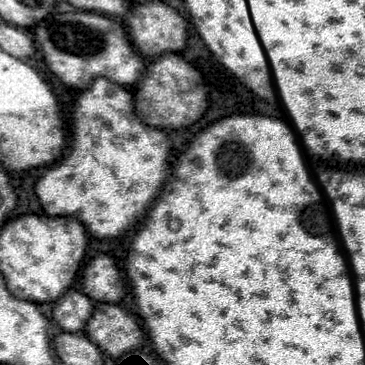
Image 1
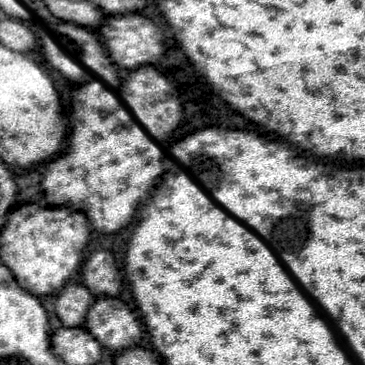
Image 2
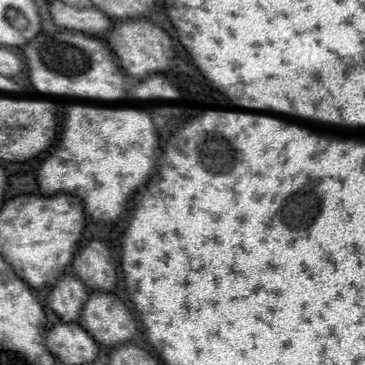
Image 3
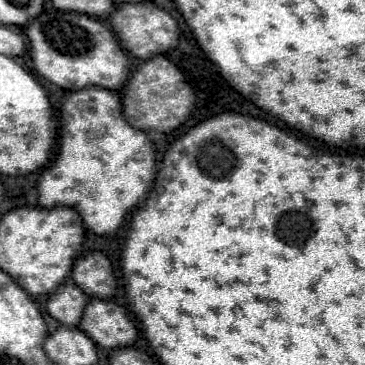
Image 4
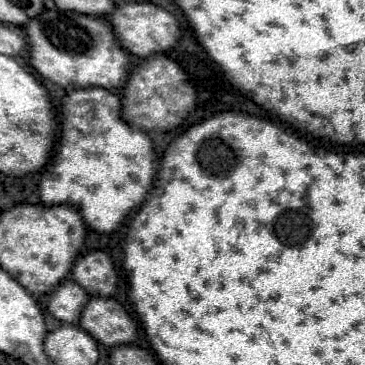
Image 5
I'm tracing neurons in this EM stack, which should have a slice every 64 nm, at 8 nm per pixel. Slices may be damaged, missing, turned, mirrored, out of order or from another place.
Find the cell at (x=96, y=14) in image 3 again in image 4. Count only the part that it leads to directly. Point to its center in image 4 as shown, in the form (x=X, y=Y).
(x=93, y=3)

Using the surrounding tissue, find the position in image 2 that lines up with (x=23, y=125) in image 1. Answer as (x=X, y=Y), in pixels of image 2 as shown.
(x=24, y=120)

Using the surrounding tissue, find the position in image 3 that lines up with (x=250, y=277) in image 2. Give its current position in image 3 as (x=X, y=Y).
(x=242, y=276)

